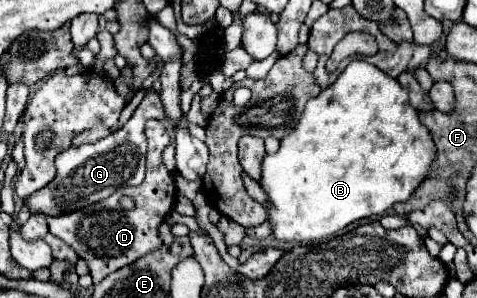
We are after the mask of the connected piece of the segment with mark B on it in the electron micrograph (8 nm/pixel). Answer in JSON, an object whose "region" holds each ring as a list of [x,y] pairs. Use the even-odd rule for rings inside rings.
{"region":[[[352,60],[346,70],[338,76],[338,80],[334,82],[334,86],[322,90],[316,98],[308,100],[308,106],[304,108],[304,114],[300,116],[300,124],[294,126],[294,130],[282,138],[280,142],[280,150],[276,154],[266,154],[264,162],[262,162],[262,188],[264,192],[270,196],[270,208],[268,208],[268,218],[274,226],[274,238],[282,240],[282,242],[290,242],[290,244],[314,244],[318,240],[328,240],[332,238],[336,232],[340,232],[342,228],[346,228],[348,224],[360,220],[360,218],[374,218],[374,216],[382,216],[388,208],[392,208],[398,202],[406,202],[416,188],[424,182],[424,178],[430,172],[430,166],[436,160],[436,146],[432,142],[432,136],[428,132],[426,126],[422,126],[420,118],[418,118],[418,110],[410,108],[408,102],[408,92],[398,84],[396,78],[388,78],[388,74],[384,74],[382,70],[376,70],[376,66],[368,64],[368,62],[360,62],[360,60]]]}

